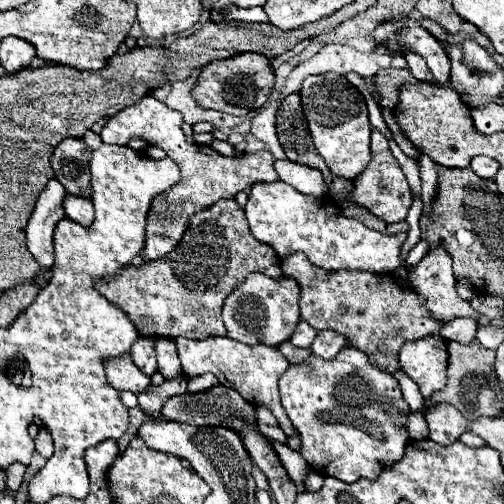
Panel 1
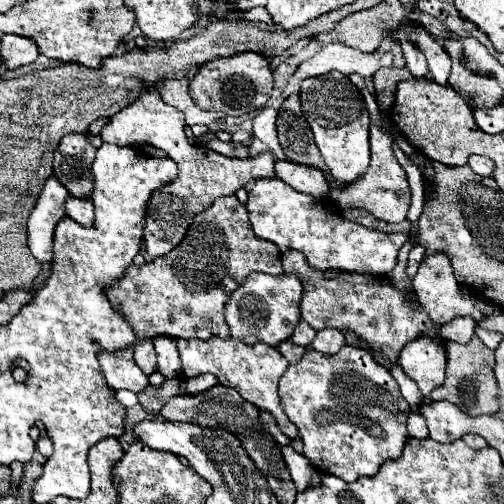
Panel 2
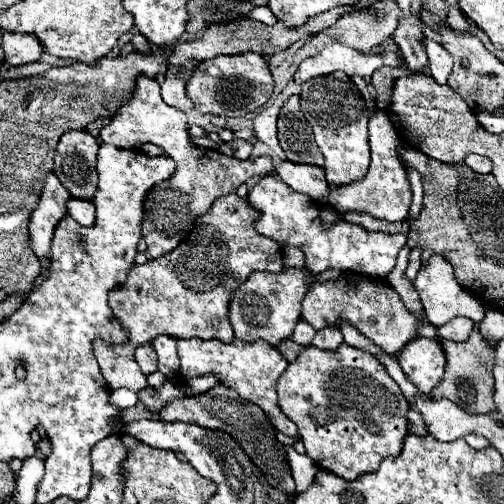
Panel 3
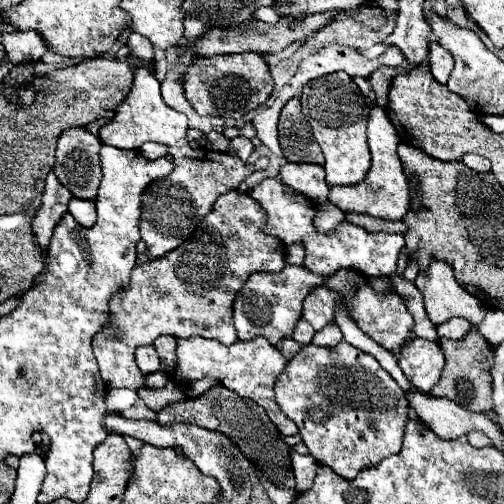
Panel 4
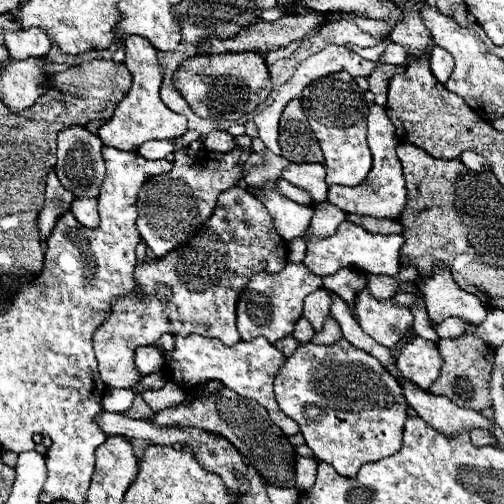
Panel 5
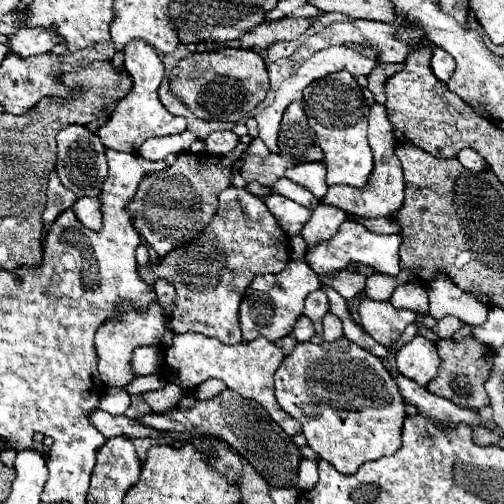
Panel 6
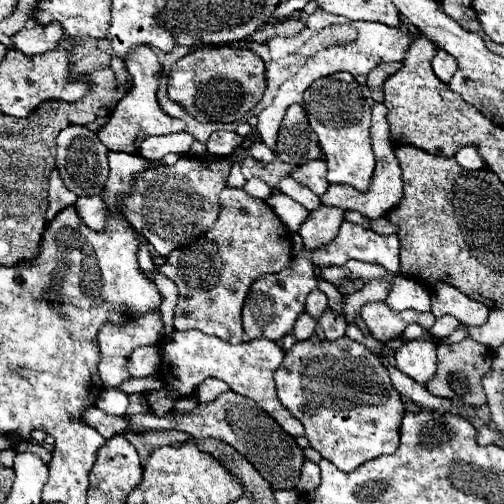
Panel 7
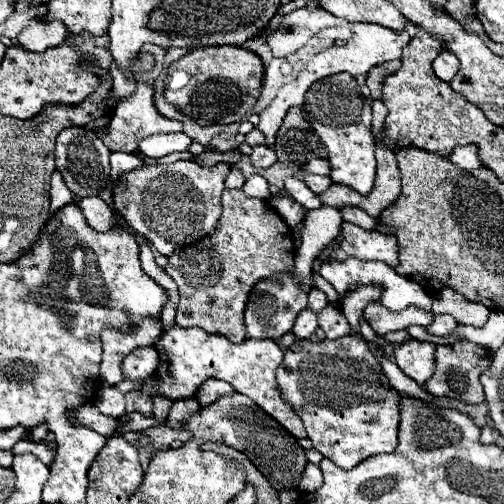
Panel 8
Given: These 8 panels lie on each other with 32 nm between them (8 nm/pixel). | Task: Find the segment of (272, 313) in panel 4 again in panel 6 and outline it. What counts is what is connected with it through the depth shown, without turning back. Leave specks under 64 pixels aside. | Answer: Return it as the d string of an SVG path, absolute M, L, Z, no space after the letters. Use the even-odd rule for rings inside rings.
M306 258L302 260L292 260L282 272L278 274L262 274L252 280L250 288L246 290L246 296L240 306L240 328L242 328L242 338L244 340L254 340L254 338L268 338L270 342L276 342L288 334L292 334L294 322L304 310L304 300L310 292L320 288L320 278L312 272L308 266Z

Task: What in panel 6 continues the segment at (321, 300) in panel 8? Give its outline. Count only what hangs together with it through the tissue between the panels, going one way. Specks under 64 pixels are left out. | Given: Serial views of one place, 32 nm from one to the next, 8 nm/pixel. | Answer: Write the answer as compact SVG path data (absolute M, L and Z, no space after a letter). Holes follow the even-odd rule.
M316 290L312 294L306 296L306 308L304 308L304 316L308 316L314 322L316 334L320 334L320 326L322 326L322 318L328 312L328 298L322 290Z

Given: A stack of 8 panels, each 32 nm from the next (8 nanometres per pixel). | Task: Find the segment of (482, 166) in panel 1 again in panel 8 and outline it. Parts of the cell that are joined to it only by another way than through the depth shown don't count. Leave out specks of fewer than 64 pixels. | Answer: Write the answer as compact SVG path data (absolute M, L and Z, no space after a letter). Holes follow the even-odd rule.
M472 146L456 148L448 158L452 160L452 164L456 164L456 166L460 166L460 168L464 168L464 170L474 170L474 168L482 166L480 160L478 160L476 148L472 148Z

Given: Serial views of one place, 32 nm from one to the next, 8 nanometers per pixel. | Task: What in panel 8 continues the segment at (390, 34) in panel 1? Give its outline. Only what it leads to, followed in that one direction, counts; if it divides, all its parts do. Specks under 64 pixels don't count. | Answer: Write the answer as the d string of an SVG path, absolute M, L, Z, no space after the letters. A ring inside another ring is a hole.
M440 52L440 56L434 60L434 64L432 64L432 68L434 68L434 72L436 72L436 76L440 78L440 80L444 80L444 82L450 82L454 76L456 76L456 72L460 70L460 60L456 60L456 56L452 54L452 52Z

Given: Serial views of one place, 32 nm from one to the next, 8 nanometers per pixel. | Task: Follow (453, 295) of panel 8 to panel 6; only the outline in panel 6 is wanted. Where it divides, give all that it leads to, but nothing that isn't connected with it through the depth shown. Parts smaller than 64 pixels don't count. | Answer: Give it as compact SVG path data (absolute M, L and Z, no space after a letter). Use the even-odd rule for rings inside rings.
M438 276L434 282L426 286L430 298L430 314L440 320L442 316L456 316L468 326L484 324L488 316L488 308L476 300L472 294L456 288L448 276Z

